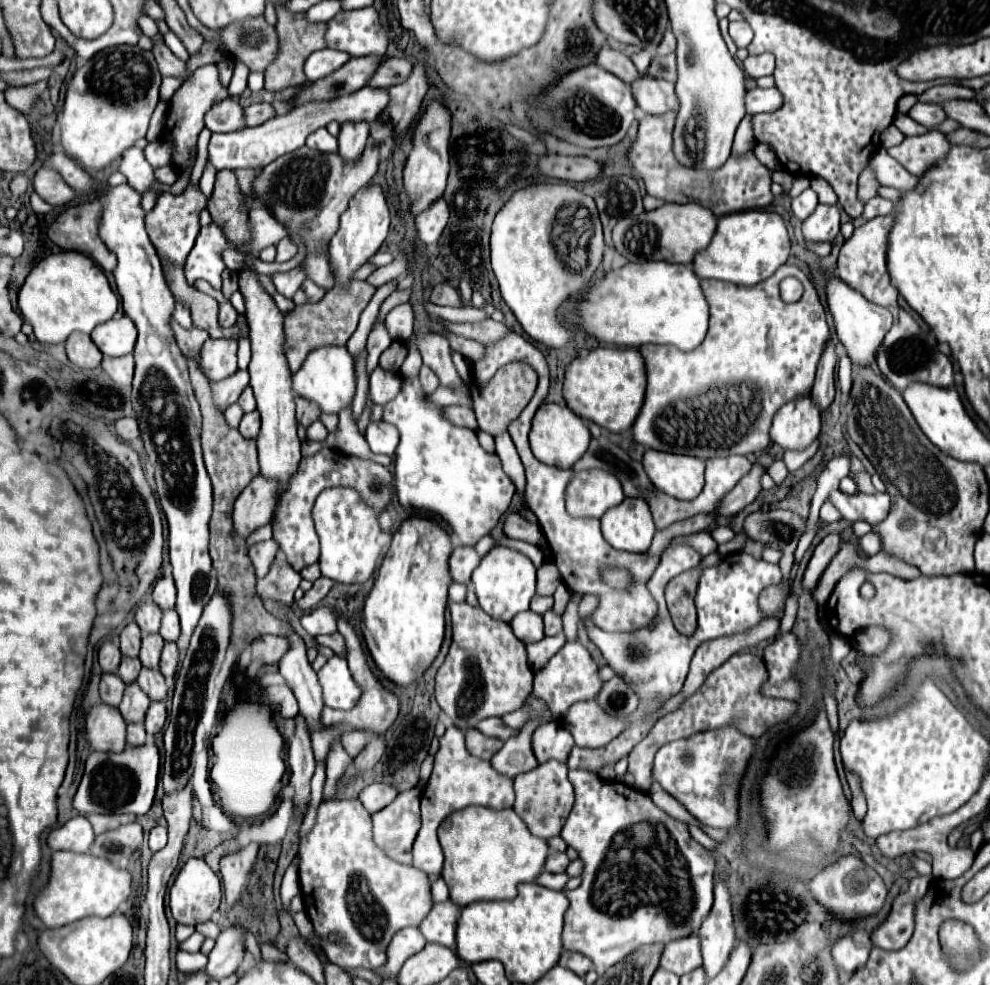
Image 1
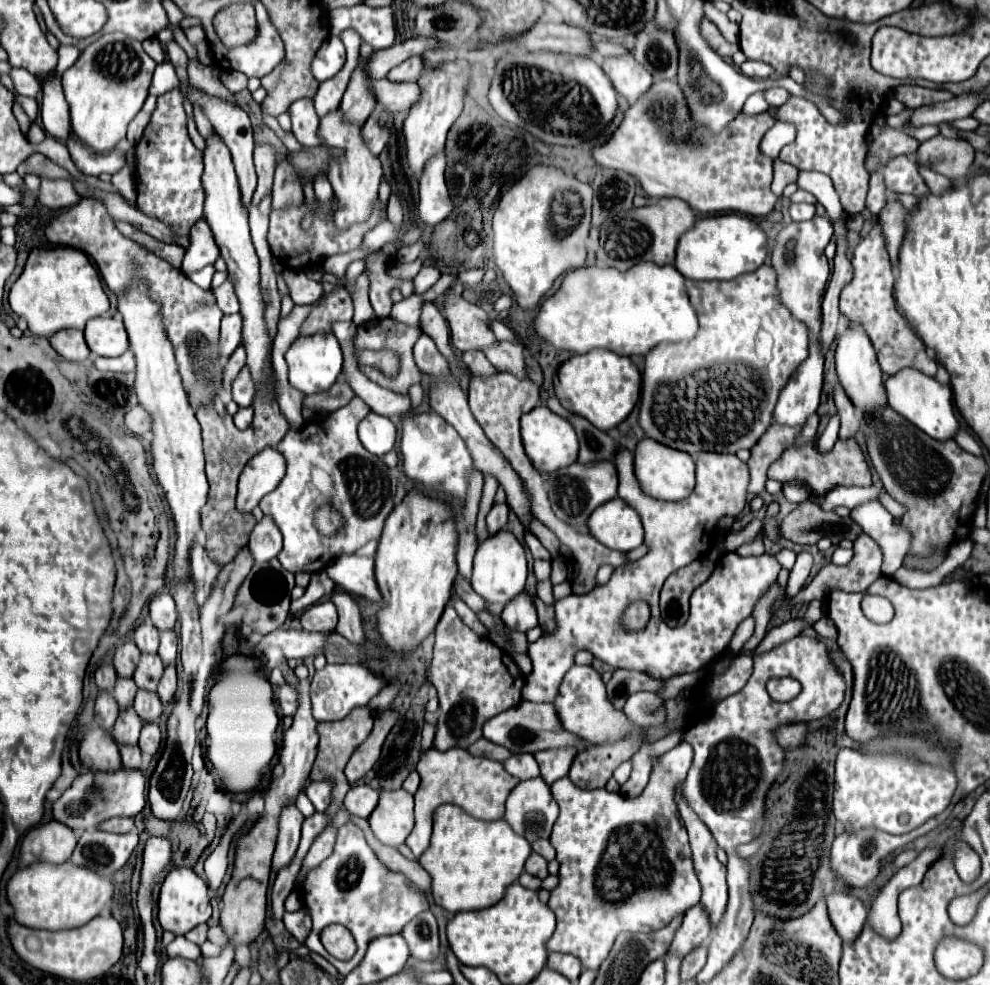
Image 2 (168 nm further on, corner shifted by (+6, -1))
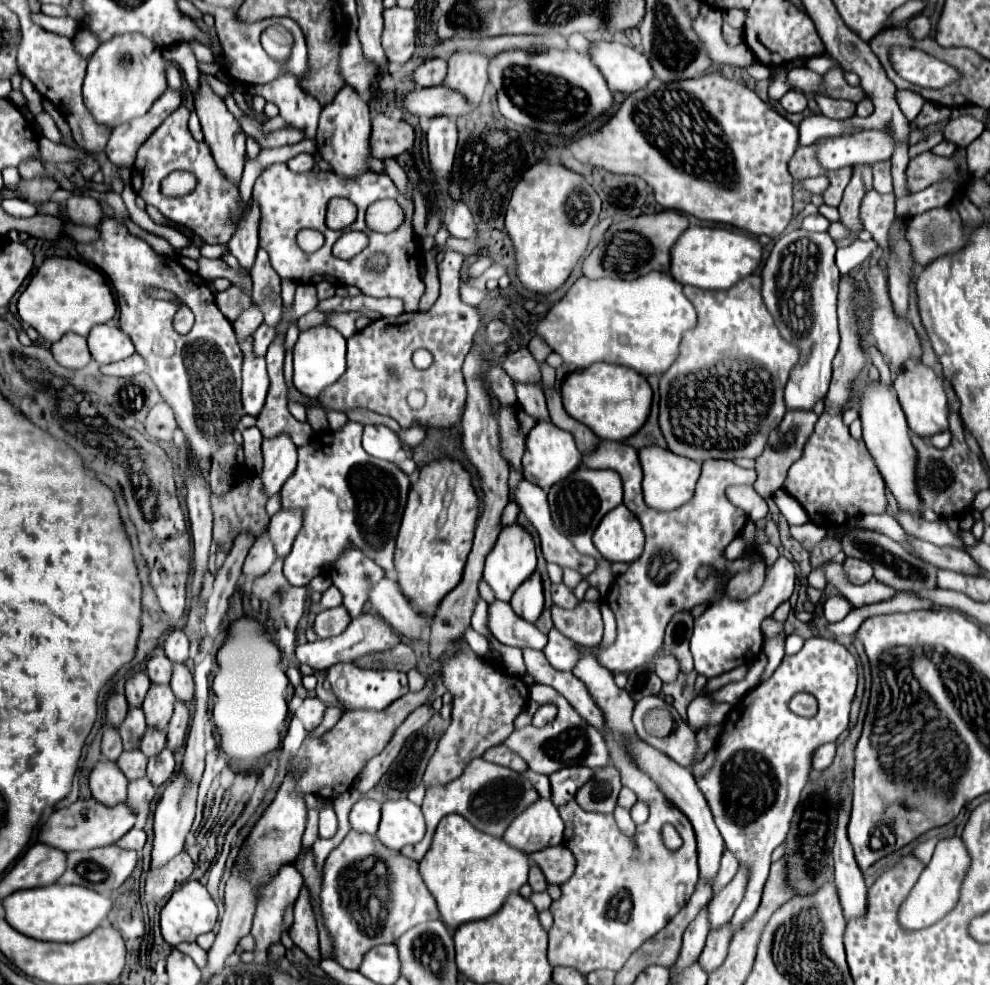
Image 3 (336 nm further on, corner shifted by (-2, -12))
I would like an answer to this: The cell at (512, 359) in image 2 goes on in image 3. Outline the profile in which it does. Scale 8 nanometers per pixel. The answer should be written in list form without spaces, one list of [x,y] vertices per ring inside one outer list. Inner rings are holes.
[[[515,382],[515,392],[517,392],[517,400],[523,406],[523,410],[531,416],[535,416],[537,420],[549,420],[547,414],[547,404],[545,404],[545,394],[543,388],[535,382],[535,384],[527,384],[527,382]]]

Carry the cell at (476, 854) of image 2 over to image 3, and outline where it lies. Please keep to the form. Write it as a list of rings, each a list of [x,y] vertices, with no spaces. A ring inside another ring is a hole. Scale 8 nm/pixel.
[[[449,814],[439,822],[433,844],[419,862],[419,872],[437,900],[443,922],[457,928],[463,922],[483,920],[499,912],[507,896],[527,884],[529,856],[511,844],[507,846],[503,838],[479,832],[463,816]]]

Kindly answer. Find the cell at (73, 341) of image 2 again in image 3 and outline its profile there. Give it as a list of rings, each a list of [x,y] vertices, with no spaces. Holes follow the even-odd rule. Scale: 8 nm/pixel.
[[[67,332],[59,342],[51,344],[51,352],[63,368],[73,368],[73,370],[85,368],[91,360],[87,340],[73,332]]]

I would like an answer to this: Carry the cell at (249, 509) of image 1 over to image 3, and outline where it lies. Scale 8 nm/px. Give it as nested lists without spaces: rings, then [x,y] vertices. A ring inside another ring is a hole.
[[[279,434],[277,438],[263,440],[263,470],[261,482],[265,494],[271,498],[279,494],[281,486],[297,468],[297,446],[289,440],[289,436]]]

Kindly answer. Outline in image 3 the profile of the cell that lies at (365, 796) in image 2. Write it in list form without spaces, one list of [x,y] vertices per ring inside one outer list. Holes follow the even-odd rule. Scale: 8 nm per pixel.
[[[361,798],[353,806],[349,814],[349,822],[351,822],[351,828],[357,832],[375,834],[379,826],[379,816],[381,816],[381,804],[371,798]]]

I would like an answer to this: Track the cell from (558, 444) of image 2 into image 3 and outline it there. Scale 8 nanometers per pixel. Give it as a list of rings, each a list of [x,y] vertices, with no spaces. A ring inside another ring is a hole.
[[[539,420],[533,426],[533,430],[527,434],[527,448],[523,456],[523,478],[529,480],[531,484],[537,484],[543,490],[549,490],[553,484],[567,478],[571,472],[575,472],[581,462],[583,462],[583,456],[577,450],[577,444],[571,432],[563,432],[561,428],[555,428],[555,424],[547,420]]]

